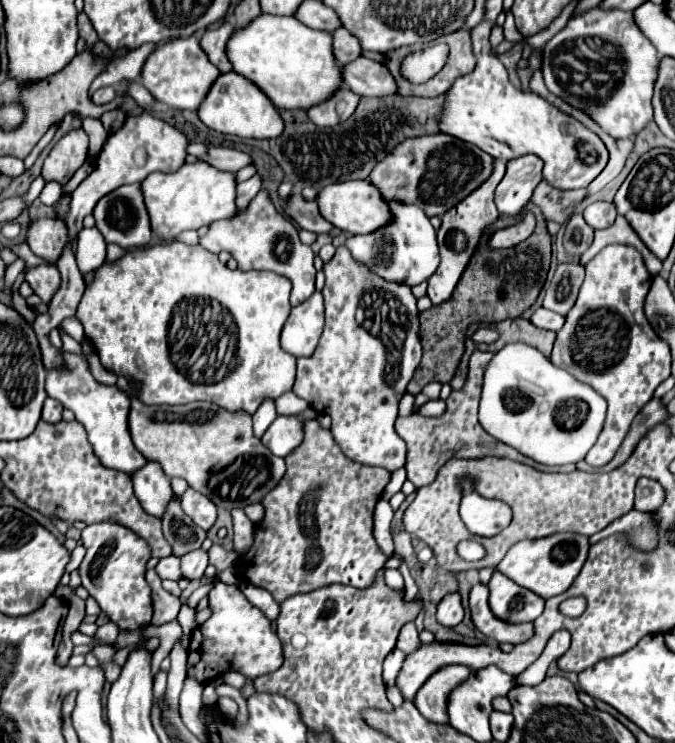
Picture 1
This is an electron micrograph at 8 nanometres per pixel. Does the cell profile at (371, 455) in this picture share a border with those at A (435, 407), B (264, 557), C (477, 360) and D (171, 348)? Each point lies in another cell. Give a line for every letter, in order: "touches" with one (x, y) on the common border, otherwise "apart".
A: apart
B: touches (354, 460)
C: touches (403, 440)
D: touches (294, 374)

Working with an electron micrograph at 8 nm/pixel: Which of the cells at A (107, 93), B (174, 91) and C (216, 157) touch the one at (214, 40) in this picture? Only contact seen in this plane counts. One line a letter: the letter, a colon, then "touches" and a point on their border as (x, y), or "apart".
A: apart
B: touches (209, 57)
C: apart

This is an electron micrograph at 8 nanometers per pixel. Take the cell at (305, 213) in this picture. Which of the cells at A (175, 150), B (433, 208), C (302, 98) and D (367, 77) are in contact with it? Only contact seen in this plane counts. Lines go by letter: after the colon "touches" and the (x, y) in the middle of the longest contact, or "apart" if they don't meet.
A: apart
B: apart
C: apart
D: apart

